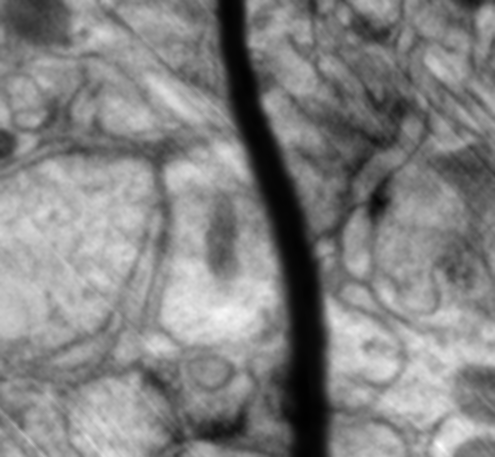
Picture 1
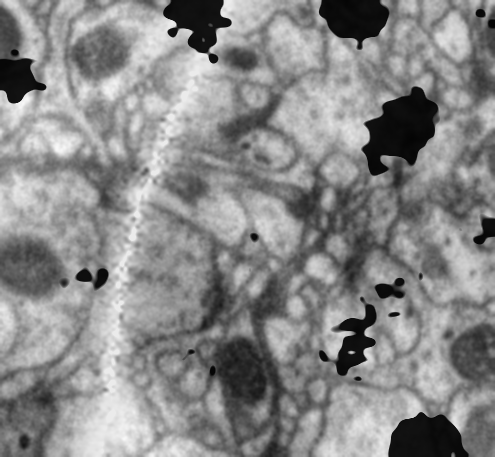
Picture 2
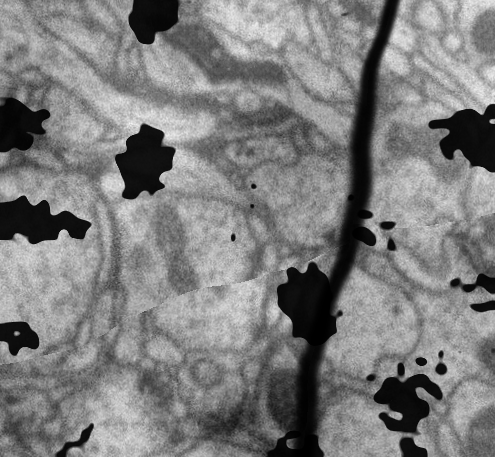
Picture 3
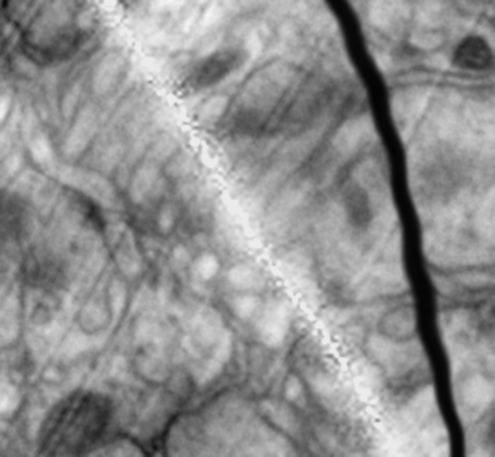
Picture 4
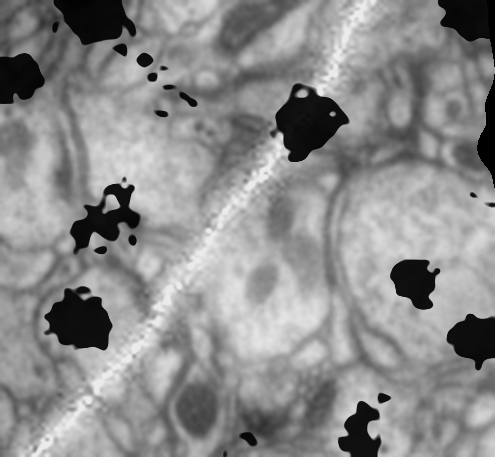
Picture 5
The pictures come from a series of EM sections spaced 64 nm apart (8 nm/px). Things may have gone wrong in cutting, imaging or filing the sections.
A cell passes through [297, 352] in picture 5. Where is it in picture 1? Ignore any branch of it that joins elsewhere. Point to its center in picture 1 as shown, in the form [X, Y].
[157, 345]

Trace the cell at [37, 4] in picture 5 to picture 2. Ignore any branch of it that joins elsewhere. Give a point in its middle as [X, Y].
[451, 36]

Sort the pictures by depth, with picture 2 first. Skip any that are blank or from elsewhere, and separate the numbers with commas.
2, 4, 1, 3, 5

